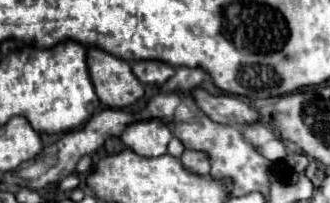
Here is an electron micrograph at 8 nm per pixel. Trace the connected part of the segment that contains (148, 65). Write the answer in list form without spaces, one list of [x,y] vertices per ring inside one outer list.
[[[137,61],[133,65],[133,73],[141,83],[163,85],[175,73],[175,69],[161,61]]]

